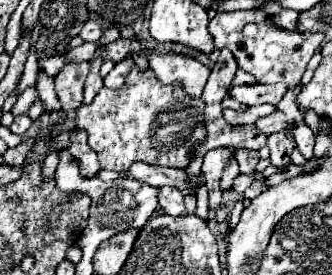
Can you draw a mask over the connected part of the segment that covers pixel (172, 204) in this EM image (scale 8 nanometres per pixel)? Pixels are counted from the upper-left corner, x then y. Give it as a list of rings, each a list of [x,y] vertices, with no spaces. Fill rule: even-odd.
[[[159,187],[159,207],[167,215],[185,215],[185,205],[183,205],[183,193],[179,193],[175,187]]]

